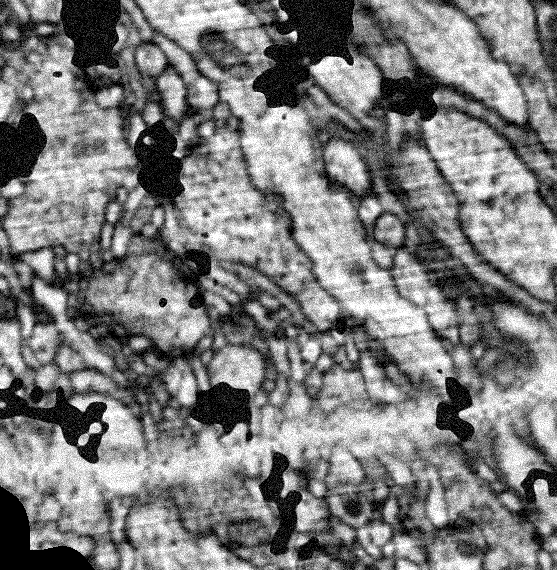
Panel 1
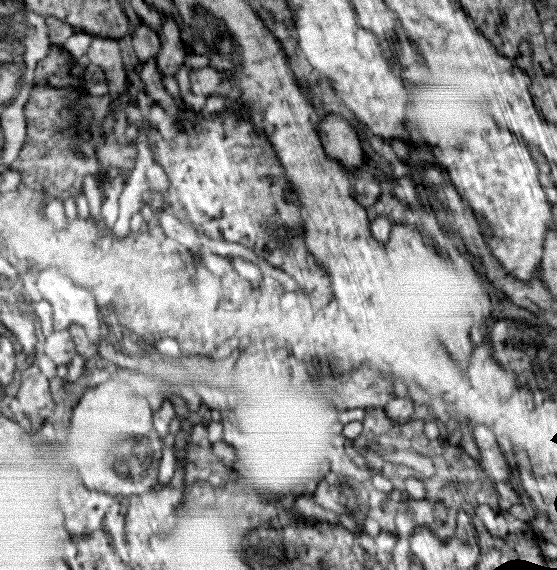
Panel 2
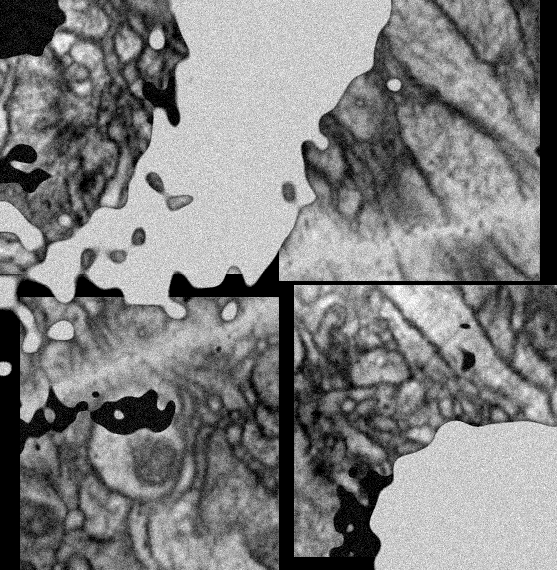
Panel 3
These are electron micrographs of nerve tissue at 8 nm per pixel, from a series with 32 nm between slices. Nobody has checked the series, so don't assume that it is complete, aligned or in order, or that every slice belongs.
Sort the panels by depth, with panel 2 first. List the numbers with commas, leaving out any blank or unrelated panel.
2, 3, 1

